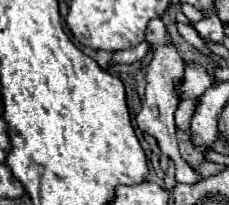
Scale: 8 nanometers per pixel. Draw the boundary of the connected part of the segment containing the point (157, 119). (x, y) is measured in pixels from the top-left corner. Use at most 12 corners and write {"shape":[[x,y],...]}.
{"shape":[[155,18],[145,42],[153,58],[137,124],[177,166],[177,182],[199,180],[175,138],[177,88],[185,64]]}

